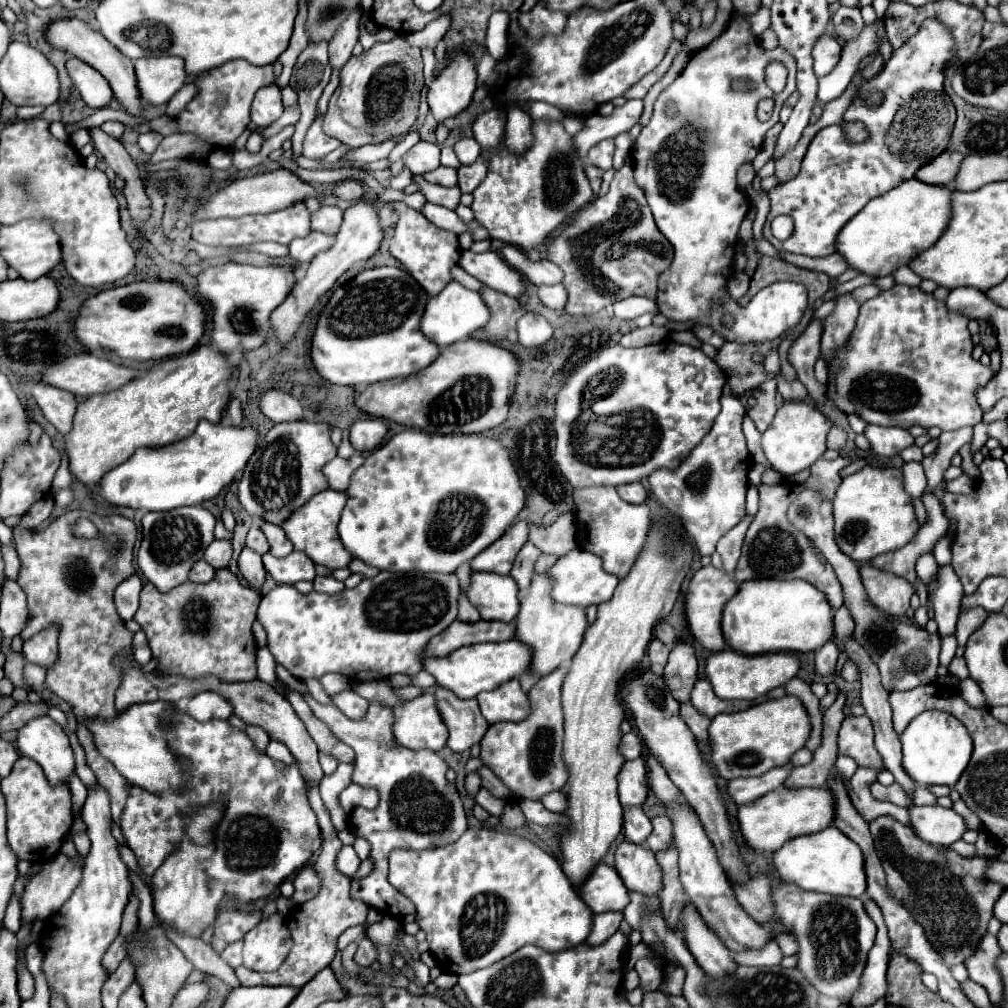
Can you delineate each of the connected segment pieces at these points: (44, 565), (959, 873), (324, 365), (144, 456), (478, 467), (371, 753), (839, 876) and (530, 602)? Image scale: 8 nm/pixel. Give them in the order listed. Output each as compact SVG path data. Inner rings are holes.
M67 511L55 521L51 521L41 531L13 531L15 545L21 559L21 573L19 585L27 595L29 605L29 621L21 633L21 639L27 641L35 633L55 625L59 629L59 669L47 671L45 685L65 699L79 721L77 737L87 753L87 763L93 769L99 785L109 791L111 797L111 813L113 821L121 823L121 813L125 801L129 797L129 783L127 779L117 773L117 767L101 757L93 733L89 733L85 721L93 719L115 719L115 691L119 689L119 671L113 667L111 659L119 651L131 651L133 633L125 629L125 623L117 615L113 603L113 591L117 583L125 581L133 569L133 545L137 537L137 527L131 519L121 515L99 517L97 513L89 511ZM79 517L91 519L97 529L99 537L95 539L75 539L69 533L69 523L77 521ZM103 531L103 543L101 543ZM117 539L123 539L119 557L111 553ZM103 551L103 559L101 559Z
M891 817L873 819L869 829L875 849L881 853L879 857L883 861L889 893L899 897L909 913L913 913L913 917L923 925L929 943L941 953L945 965L953 967L959 961L969 959L973 949L981 943L981 937L987 933L987 923L993 917L993 905L1005 889L1005 885L985 881L985 869L993 863L993 857L981 855L965 859L953 849L925 845L925 841L917 839L907 825Z
M375 267L361 271L345 285L339 285L319 313L317 327L311 339L311 361L315 371L329 383L349 385L355 391L361 391L371 383L409 377L427 367L433 359L437 359L439 347L431 343L419 329L419 319L423 315L425 303L427 293L407 271L397 267Z
M201 421L195 433L187 439L165 447L137 449L129 461L107 471L97 483L95 491L111 505L143 511L171 511L183 505L199 505L213 499L237 477L237 473L243 471L255 447L257 431L251 427L237 429Z
M405 429L393 435L353 473L347 489L347 505L339 523L339 537L345 549L385 571L437 571L455 573L459 565L497 541L515 521L525 505L517 469L509 461L505 447L485 435L431 435Z
M305 693L303 699L343 743L353 747L357 755L355 771L351 777L353 783L375 787L381 797L375 809L369 811L359 807L349 815L349 829L355 837L369 841L369 859L373 859L373 871L359 881L351 881L351 897L365 901L367 907L373 907L383 915L405 917L409 913L415 913L415 905L388 881L389 853L393 849L423 851L445 847L467 831L467 819L459 791L445 779L445 761L433 751L431 755L415 755L415 751L391 751L391 747L381 747L393 739L393 711L381 703L371 703L367 717L353 721L345 717L335 705L317 703L311 693Z
M833 825L819 833L789 839L781 849L773 853L771 873L775 873L783 883L795 883L801 889L815 893L863 897L867 887L859 845Z
M535 573L529 591L523 595L521 611L515 621L517 623L515 637L519 637L519 641L527 645L533 645L531 671L541 675L547 675L557 667L567 665L573 659L573 655L577 653L583 641L585 629L589 625L585 609L581 609L579 605L561 605L553 601L551 587L553 587L553 581L549 581L549 573Z

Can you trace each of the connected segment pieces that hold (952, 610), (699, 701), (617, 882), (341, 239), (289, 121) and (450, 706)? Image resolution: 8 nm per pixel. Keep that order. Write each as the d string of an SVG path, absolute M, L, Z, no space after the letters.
M941 567L937 581L929 587L929 595L933 599L935 621L939 625L939 635L949 637L955 633L955 623L959 615L959 605L963 597L963 587L953 571L953 567Z
M703 677L697 679L693 691L691 691L691 705L699 711L705 713L709 719L713 719L719 713L733 713L733 711L743 711L747 707L751 707L751 701L725 701L719 699L713 693L713 687L709 685L709 681L705 681Z
M599 863L591 875L581 883L579 895L593 913L623 911L629 903L629 891L615 869Z
M363 197L353 201L345 213L343 213L343 225L339 235L335 237L335 243L329 251L319 253L317 257L313 257L313 261L307 265L307 271L303 277L299 277L293 285L293 289L289 291L289 297L271 313L271 321L273 321L273 333L275 339L279 341L279 347L285 347L297 333L297 329L301 327L301 323L305 321L307 313L311 311L311 307L317 303L317 299L327 293L337 279L357 261L369 259L377 249L379 243L383 239L383 231L379 227L379 207L375 203L375 199Z
M289 107L289 109L285 109L285 113L273 123L273 125L269 125L267 129L263 129L263 131L259 131L263 137L271 137L271 135L277 135L283 127L287 127L287 125L295 125L297 121L299 121L299 117L301 117L301 111L299 111L299 107Z
M437 689L437 707L445 725L449 727L447 747L453 751L467 751L477 745L489 729L475 699L459 699L453 691Z

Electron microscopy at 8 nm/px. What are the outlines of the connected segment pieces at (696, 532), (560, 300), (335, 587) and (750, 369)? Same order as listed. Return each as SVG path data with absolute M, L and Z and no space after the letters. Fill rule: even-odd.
M721 397L721 413L717 415L711 431L703 441L673 469L653 471L649 477L651 493L657 501L667 507L683 525L687 535L695 539L701 555L711 555L717 541L733 529L745 517L745 491L747 491L747 469L751 465L741 421L745 407L737 397Z
M543 285L539 287L539 299L543 305L551 307L551 309L563 309L565 301L567 301L567 293L563 285Z
M315 577L313 587L317 593L327 593L327 595L335 595L345 589L345 585L341 581L337 581L335 577Z
M725 343L715 357L715 363L719 367L725 367L733 373L733 377L729 379L733 393L751 391L753 387L757 387L765 381L765 369L763 369L763 365L755 365L751 361L751 357L749 357L751 351L753 349L749 345Z

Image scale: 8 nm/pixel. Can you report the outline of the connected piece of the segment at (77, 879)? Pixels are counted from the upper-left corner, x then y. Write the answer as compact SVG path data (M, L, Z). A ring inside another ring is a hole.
M57 853L51 861L47 861L25 887L21 921L31 923L37 917L47 919L57 913L57 909L61 909L73 889L81 883L81 869L81 863L63 853Z

